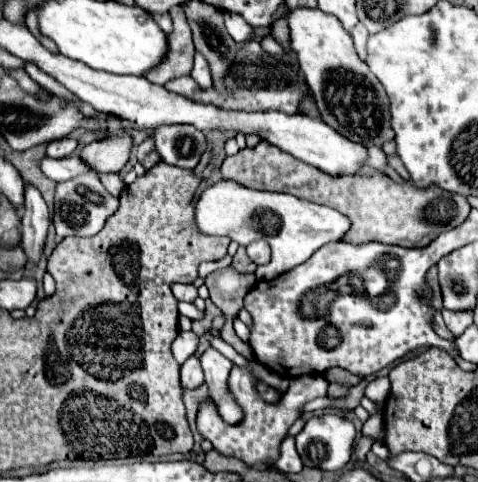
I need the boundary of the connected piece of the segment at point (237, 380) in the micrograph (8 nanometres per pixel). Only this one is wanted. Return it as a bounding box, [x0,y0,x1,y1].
[197,359,329,465]

